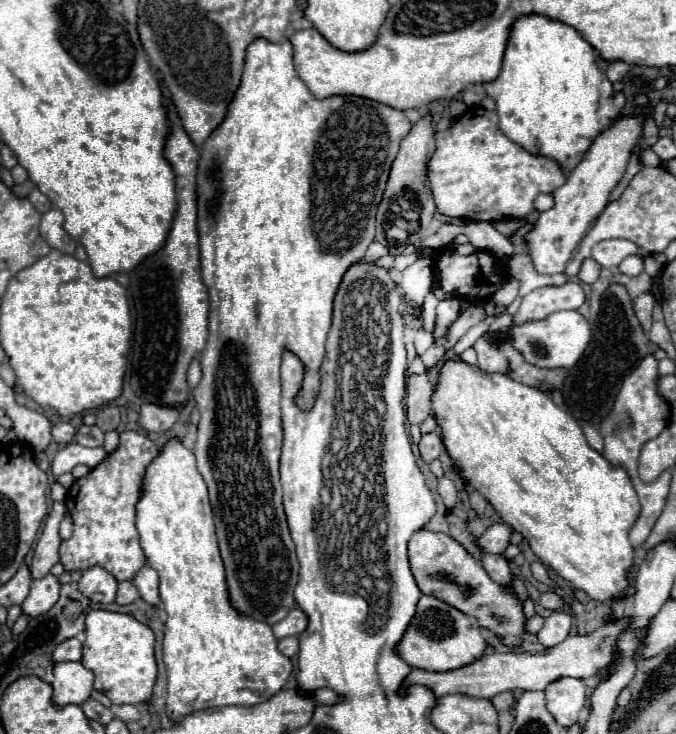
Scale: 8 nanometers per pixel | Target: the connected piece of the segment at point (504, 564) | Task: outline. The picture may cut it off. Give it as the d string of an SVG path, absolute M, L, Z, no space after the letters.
M483 553L483 567L485 567L489 577L497 585L511 589L511 581L515 579L515 575L511 571L509 561L505 561L501 555L487 555L487 553Z

